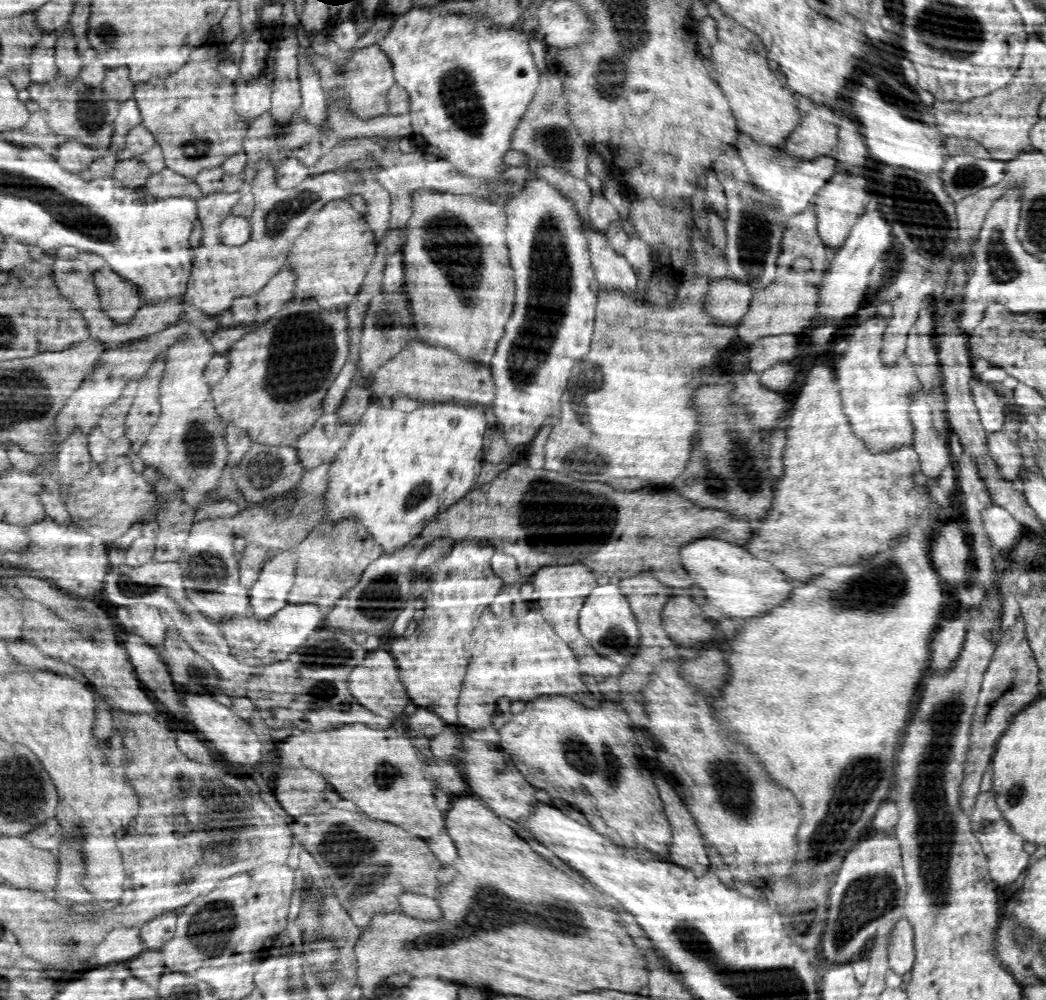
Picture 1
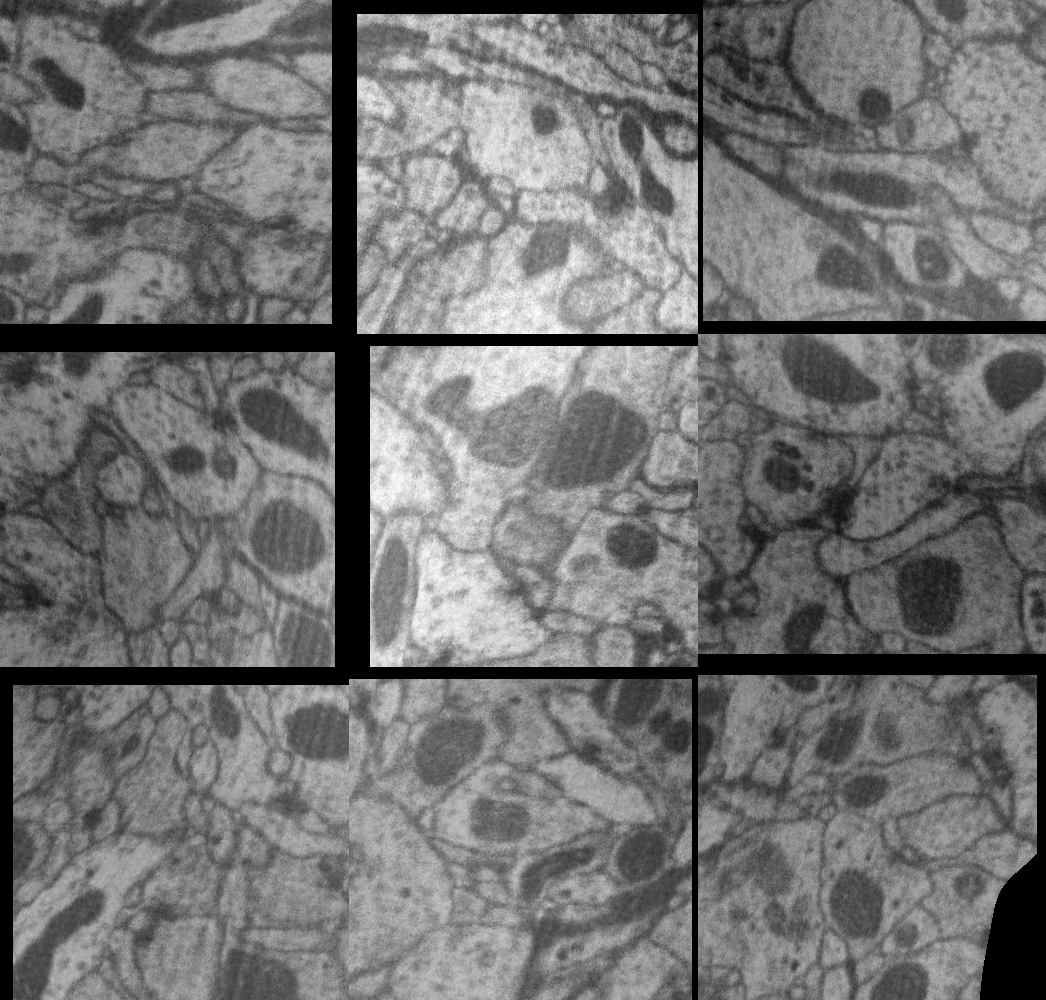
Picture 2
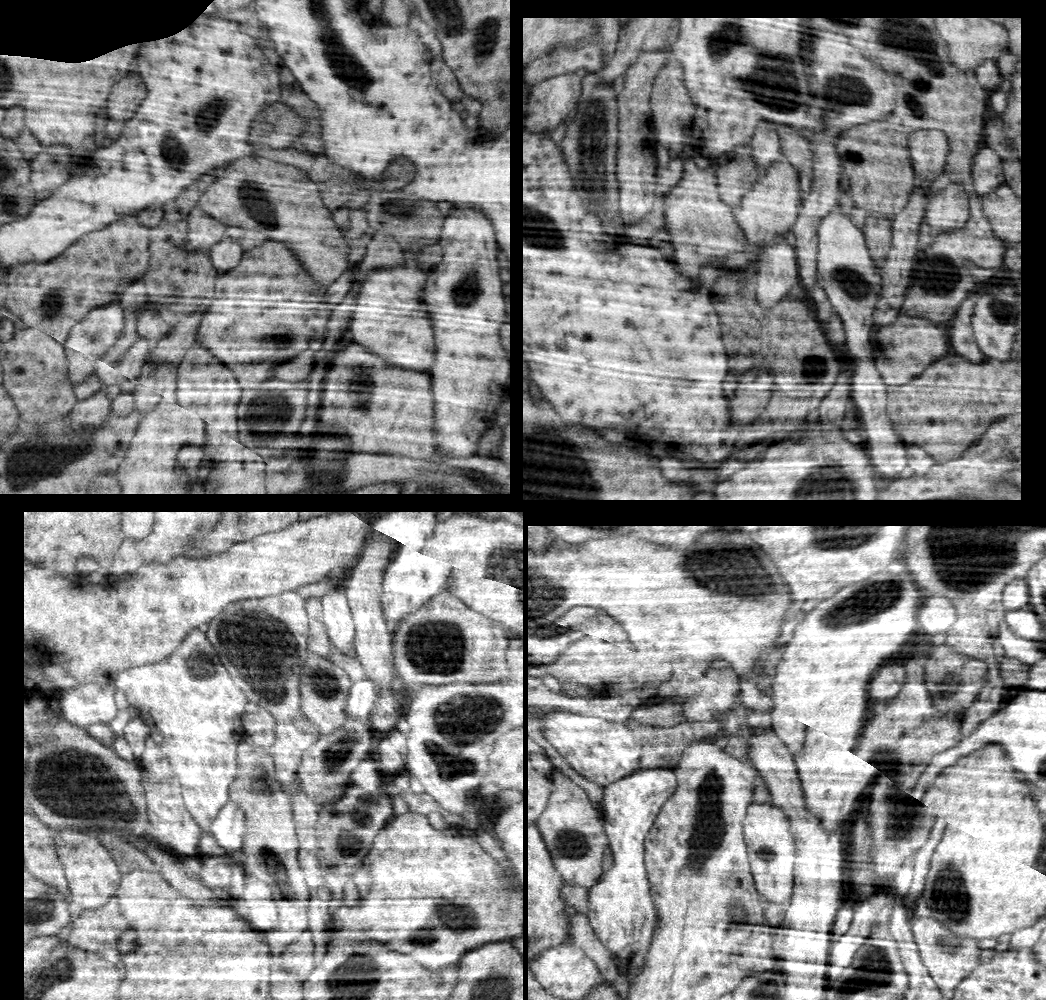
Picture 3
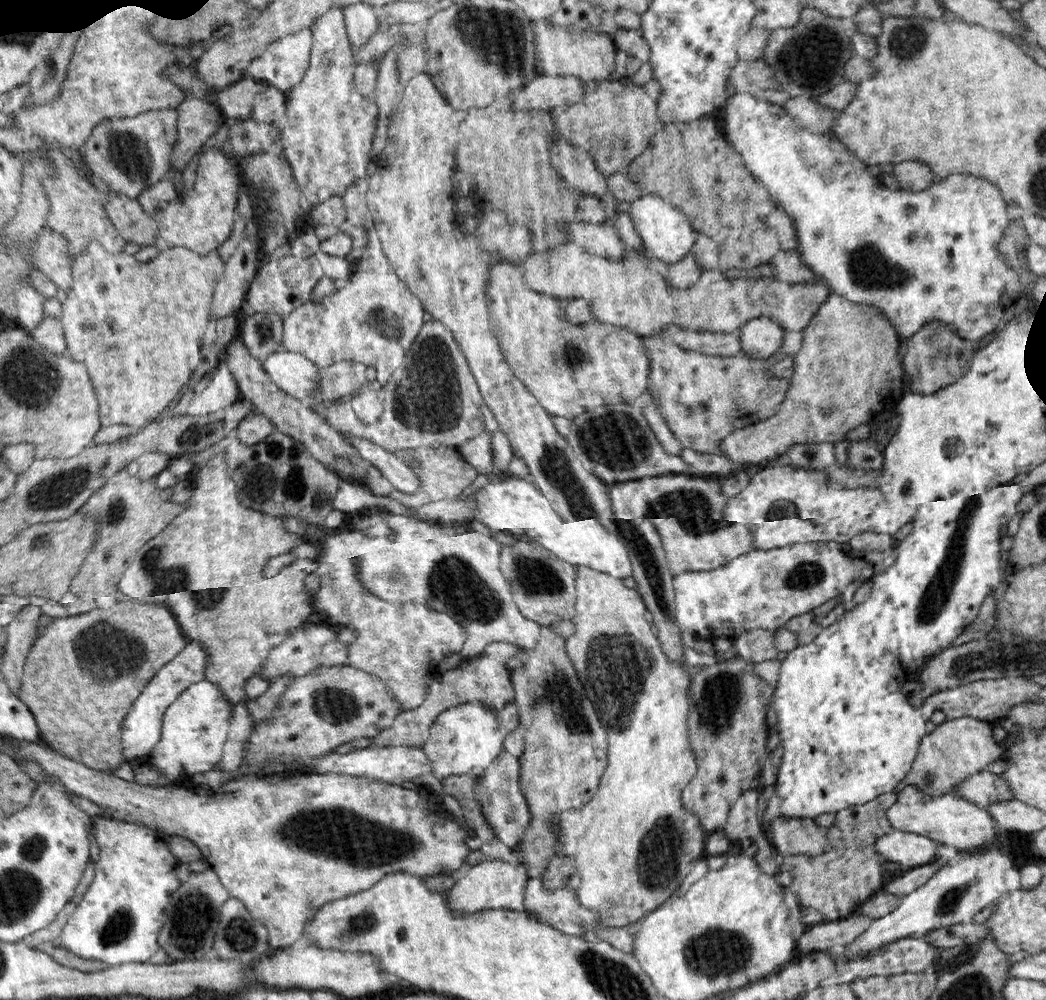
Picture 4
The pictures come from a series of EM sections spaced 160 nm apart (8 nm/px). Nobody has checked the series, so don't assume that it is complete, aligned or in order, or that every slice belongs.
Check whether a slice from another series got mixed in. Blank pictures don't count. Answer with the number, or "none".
none

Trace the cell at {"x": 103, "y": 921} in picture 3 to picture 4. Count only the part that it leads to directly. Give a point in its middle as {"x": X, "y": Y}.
{"x": 133, "y": 221}

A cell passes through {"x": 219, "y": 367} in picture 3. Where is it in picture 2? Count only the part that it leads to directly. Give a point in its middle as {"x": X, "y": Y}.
{"x": 336, "y": 748}

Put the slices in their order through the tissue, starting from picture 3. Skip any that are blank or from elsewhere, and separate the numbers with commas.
3, 4, 2, 1

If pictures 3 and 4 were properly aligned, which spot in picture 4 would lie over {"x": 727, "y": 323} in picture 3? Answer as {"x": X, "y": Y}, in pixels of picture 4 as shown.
{"x": 877, "y": 810}

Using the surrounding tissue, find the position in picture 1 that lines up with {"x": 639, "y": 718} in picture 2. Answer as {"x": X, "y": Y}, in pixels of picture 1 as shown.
{"x": 319, "y": 659}

